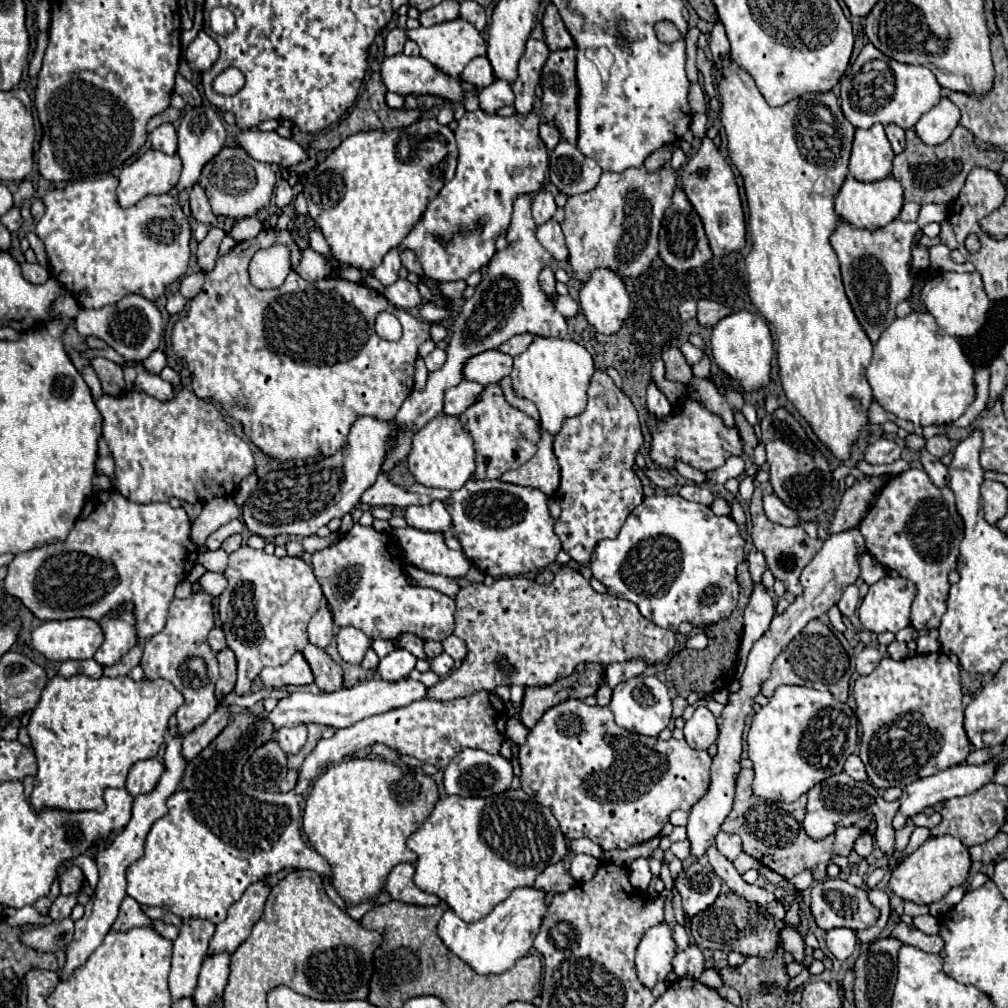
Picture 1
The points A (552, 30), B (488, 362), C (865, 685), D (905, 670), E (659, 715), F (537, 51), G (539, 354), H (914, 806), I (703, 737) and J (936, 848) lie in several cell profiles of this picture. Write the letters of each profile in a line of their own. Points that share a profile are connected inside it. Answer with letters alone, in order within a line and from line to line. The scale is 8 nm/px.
A
B
C D
E
F
G
H
I
J

